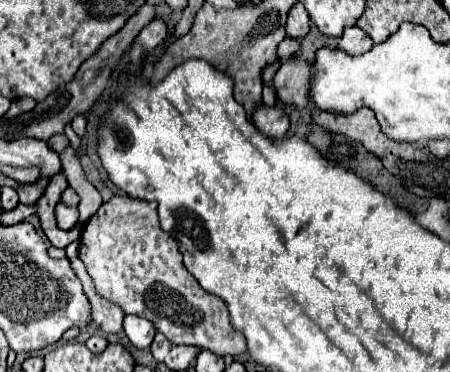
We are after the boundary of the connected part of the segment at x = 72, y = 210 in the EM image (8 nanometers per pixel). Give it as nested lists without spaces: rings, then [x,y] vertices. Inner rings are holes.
[[[61,199],[57,203],[57,209],[55,209],[55,217],[57,217],[57,223],[63,231],[71,231],[77,223],[79,223],[79,211],[77,207],[69,207],[65,205]]]

